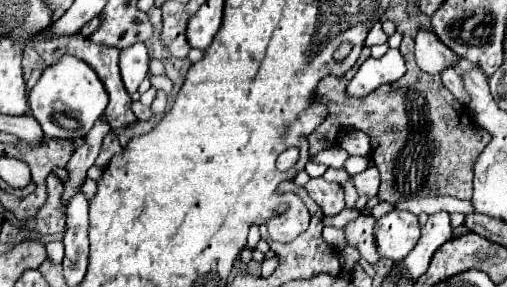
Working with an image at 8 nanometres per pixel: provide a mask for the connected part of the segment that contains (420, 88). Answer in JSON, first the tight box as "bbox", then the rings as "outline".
{"bbox":[308,37,490,203],"outline":[[[412,37],[402,39],[400,53],[406,55],[406,67],[408,67],[406,75],[396,83],[380,85],[376,91],[372,91],[372,95],[368,95],[364,99],[348,97],[346,85],[359,69],[360,64],[371,57],[369,47],[363,47],[356,63],[347,71],[346,75],[342,77],[328,75],[318,83],[318,97],[320,97],[322,103],[328,105],[330,113],[328,113],[326,121],[308,137],[310,155],[314,157],[316,153],[320,153],[324,149],[334,147],[338,133],[346,127],[354,127],[354,129],[364,131],[372,139],[374,163],[376,163],[376,167],[380,171],[380,177],[382,177],[382,185],[380,185],[380,191],[378,191],[380,201],[398,203],[398,201],[404,201],[404,199],[410,199],[410,197],[428,197],[428,195],[454,195],[460,200],[470,201],[473,194],[473,167],[480,151],[488,145],[490,133],[486,129],[476,131],[474,121],[470,119],[470,115],[460,113],[460,103],[442,85],[440,75],[428,75],[428,73],[420,71],[420,67],[416,67],[416,63],[414,63],[414,39]]]}

